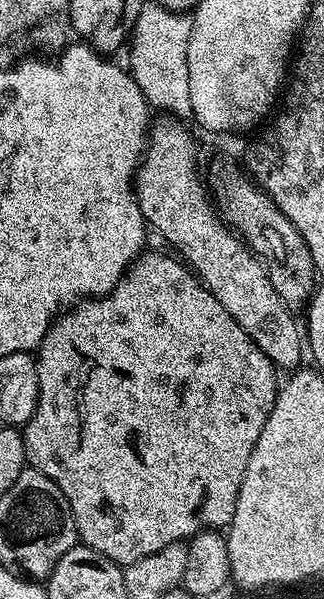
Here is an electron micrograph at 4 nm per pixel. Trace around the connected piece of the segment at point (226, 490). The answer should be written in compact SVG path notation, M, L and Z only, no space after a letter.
M143 253L130 263L129 270L113 290L69 307L50 323L50 331L36 351L36 412L24 427L26 461L33 469L44 472L44 476L48 476L48 480L55 482L60 492L64 492L76 520L81 545L91 546L123 568L139 562L144 556L160 552L160 548L168 548L168 544L185 543L202 531L217 531L233 523L240 484L248 468L248 456L252 456L252 448L256 448L256 440L260 440L260 432L264 432L264 420L268 420L272 404L276 404L280 385L279 371L274 362L268 360L268 356L264 356L264 352L260 352L258 345L246 335L246 330L240 328L240 324L236 324L232 316L228 316L228 308L224 308L224 304L216 300L214 293L185 261L170 254Z

